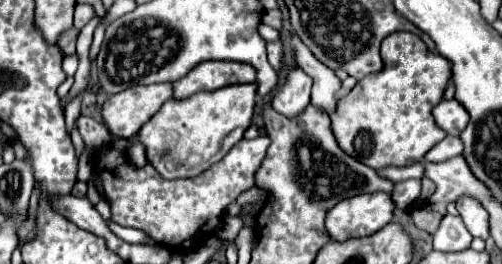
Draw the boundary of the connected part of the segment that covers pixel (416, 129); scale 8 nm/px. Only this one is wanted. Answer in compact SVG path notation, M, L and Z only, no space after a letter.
M407 31L393 33L383 41L381 59L383 59L383 69L379 73L367 75L343 99L339 99L335 113L331 113L331 129L339 147L347 155L355 157L357 161L363 161L373 169L383 169L389 165L395 167L413 165L421 161L425 153L439 141L443 141L447 135L443 129L435 125L431 111L443 99L443 91L451 77L451 69L445 57L431 53L427 45L419 41L417 35L411 35Z

